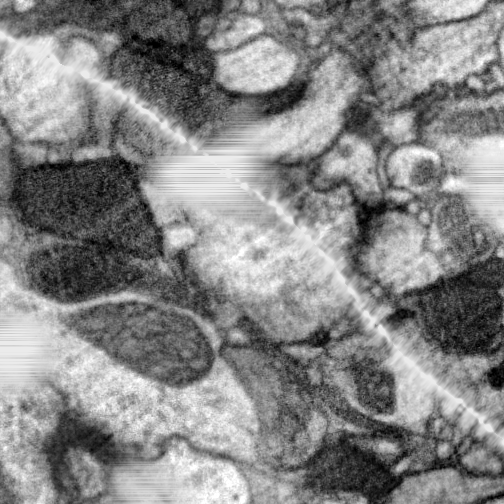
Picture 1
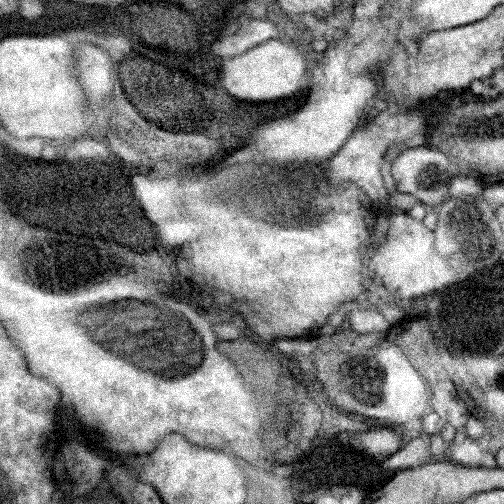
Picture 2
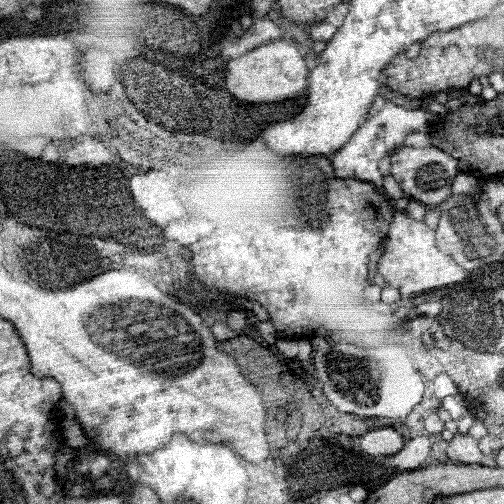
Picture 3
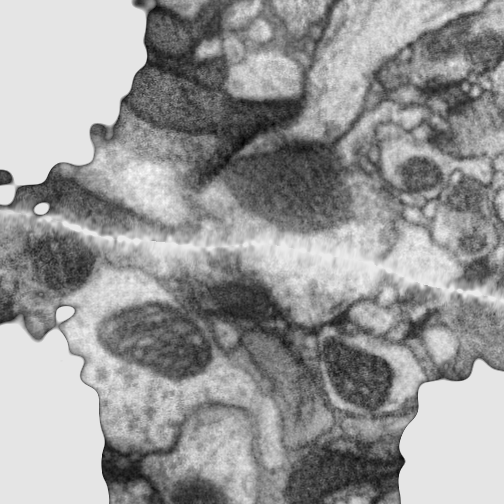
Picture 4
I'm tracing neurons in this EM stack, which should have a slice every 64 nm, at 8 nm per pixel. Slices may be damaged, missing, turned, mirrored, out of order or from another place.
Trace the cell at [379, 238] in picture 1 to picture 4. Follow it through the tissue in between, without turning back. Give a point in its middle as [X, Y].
[416, 262]

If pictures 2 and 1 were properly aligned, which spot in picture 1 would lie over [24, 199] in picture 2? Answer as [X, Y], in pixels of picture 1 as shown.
[30, 204]

